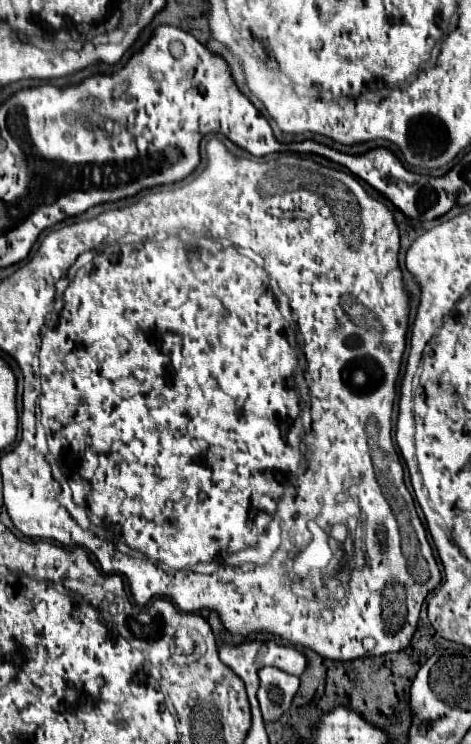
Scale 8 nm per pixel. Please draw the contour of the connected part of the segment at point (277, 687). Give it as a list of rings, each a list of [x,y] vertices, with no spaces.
[[[263,668],[259,672],[261,686],[257,692],[265,722],[277,722],[291,706],[291,700],[299,688],[299,678],[275,668]]]

